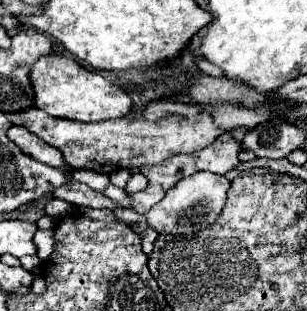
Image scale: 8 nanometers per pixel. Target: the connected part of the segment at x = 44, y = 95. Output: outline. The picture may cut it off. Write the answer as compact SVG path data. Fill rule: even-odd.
M61 54L41 56L33 64L29 72L29 80L33 86L35 106L57 118L79 120L79 122L101 122L101 120L127 116L131 108L131 98L125 90L105 80L101 74L83 68L73 58L65 58Z

